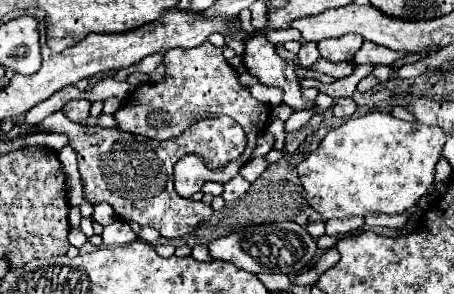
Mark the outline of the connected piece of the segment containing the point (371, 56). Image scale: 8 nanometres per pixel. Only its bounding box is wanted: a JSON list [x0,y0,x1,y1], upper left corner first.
[354,41,402,65]

